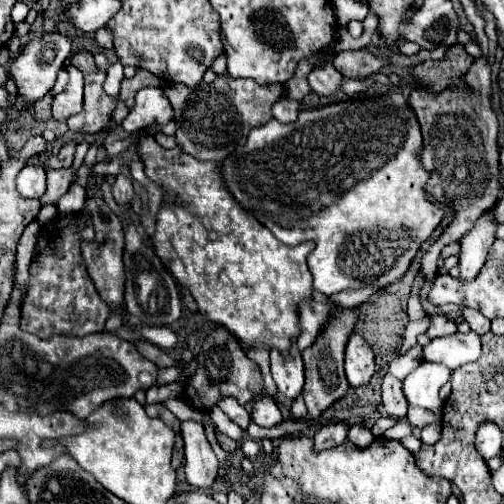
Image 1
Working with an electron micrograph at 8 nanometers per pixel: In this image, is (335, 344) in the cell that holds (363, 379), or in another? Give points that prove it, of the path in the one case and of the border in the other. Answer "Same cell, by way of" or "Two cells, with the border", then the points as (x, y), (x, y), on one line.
Two cells, with the border (350, 388), (344, 370), (344, 356), (349, 337), (351, 336), (351, 333), (354, 332)

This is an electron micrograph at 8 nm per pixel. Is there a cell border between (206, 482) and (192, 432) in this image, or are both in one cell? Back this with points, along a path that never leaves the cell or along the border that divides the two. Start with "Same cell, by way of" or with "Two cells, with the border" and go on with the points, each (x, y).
Same cell, by way of (205, 481)

